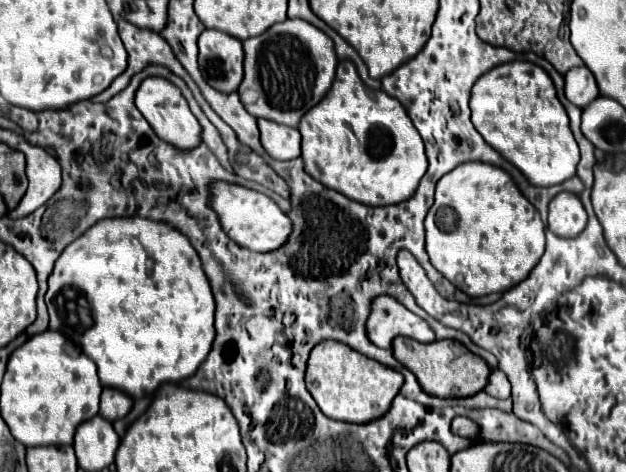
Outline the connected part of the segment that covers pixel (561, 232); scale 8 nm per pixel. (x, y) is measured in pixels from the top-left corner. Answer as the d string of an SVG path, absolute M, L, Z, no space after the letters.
M559 192L549 204L549 230L561 238L573 238L583 232L587 212L573 192Z

